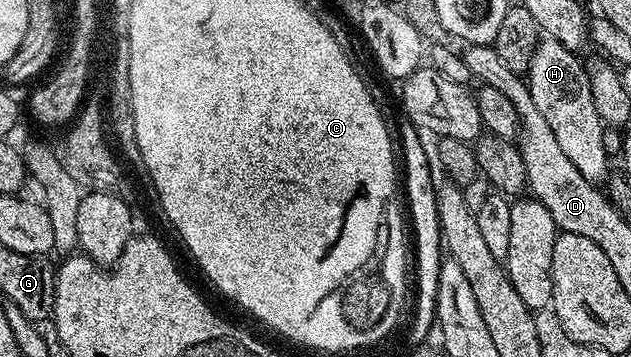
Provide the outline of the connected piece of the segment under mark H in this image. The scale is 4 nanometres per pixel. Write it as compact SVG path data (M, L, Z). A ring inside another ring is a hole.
M543 38L539 40L526 70L526 82L536 108L551 128L564 154L587 181L596 185L609 176L610 157L604 149L605 126L594 106L587 66L577 57L573 50L562 46L557 40Z

